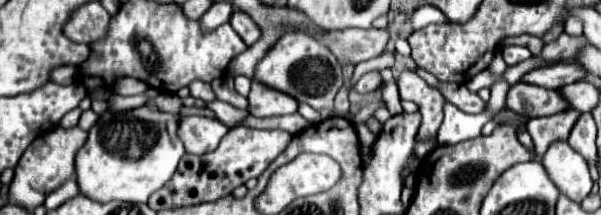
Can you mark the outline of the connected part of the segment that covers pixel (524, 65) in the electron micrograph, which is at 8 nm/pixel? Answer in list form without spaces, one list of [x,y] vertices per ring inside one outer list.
[[[532,56],[529,58],[529,62],[521,62],[517,65],[509,66],[503,75],[503,79],[512,86],[518,83],[522,76],[529,72],[531,68],[535,68],[535,66],[539,66],[539,64],[541,64],[541,62],[537,60],[537,56]]]

